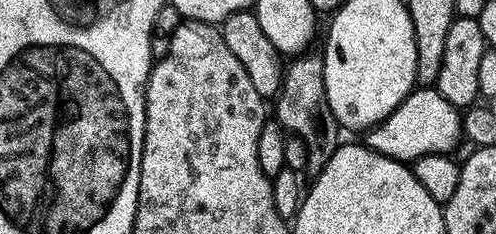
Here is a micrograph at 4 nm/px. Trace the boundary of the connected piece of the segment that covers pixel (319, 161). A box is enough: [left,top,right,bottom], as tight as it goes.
[273,52,341,176]

